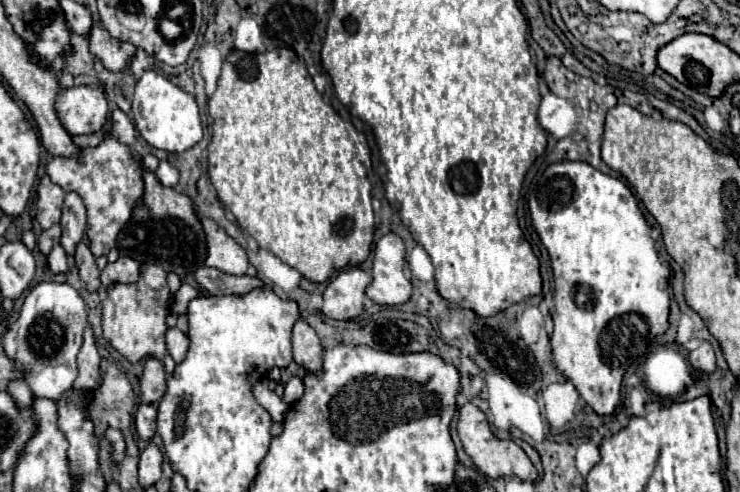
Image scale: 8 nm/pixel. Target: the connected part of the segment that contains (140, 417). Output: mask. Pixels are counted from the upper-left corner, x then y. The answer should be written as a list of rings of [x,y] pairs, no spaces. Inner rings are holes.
[[[141,404],[135,414],[135,428],[139,438],[151,440],[157,432],[157,408],[155,404]]]

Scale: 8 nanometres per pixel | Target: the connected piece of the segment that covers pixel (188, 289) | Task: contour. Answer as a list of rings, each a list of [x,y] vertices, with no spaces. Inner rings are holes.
[[[181,284],[181,288],[175,292],[175,296],[173,296],[173,300],[171,300],[171,310],[173,310],[175,314],[185,314],[189,300],[193,300],[195,296],[199,296],[199,292],[197,292],[193,286]]]

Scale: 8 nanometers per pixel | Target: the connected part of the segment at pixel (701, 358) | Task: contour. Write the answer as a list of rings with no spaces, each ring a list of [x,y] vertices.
[[[701,342],[699,348],[689,352],[689,362],[693,368],[703,370],[703,372],[713,372],[715,370],[715,352],[709,342]]]

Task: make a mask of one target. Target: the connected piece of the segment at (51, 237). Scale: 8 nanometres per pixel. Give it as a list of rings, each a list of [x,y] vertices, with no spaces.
[[[59,224],[51,226],[49,230],[45,230],[45,232],[39,236],[39,240],[37,240],[41,252],[47,256],[47,254],[51,252],[51,248],[59,244],[59,238],[61,238],[61,226],[59,226]]]

